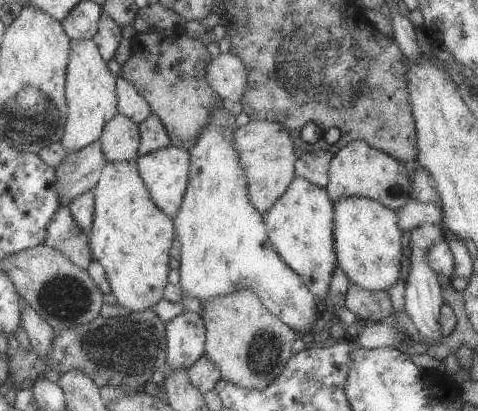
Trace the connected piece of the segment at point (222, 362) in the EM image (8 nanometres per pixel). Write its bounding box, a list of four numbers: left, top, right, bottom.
[201,288,296,391]

